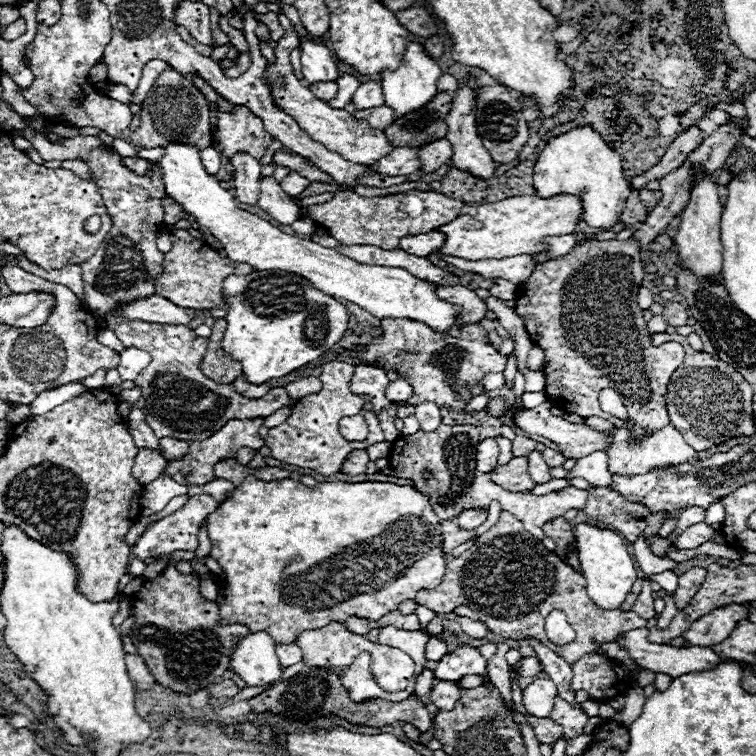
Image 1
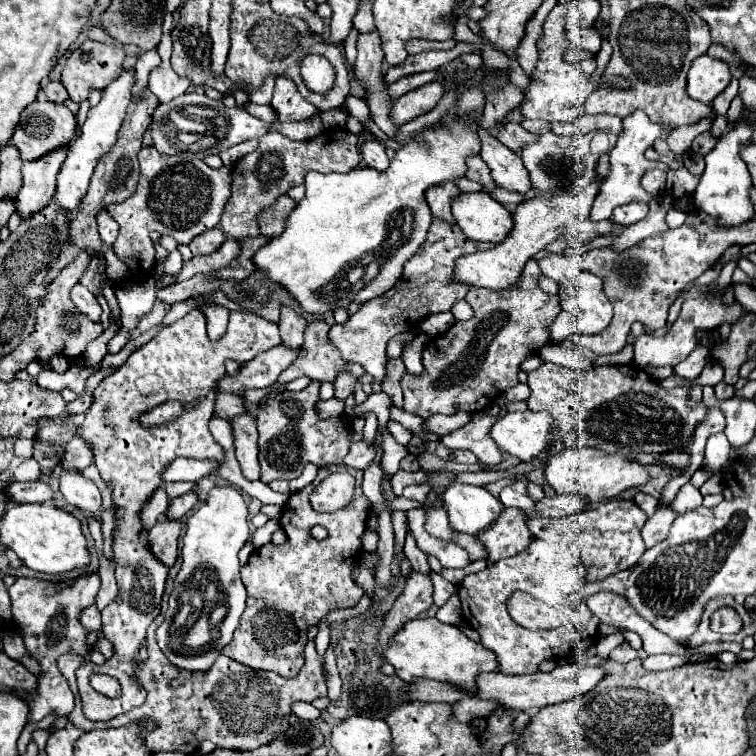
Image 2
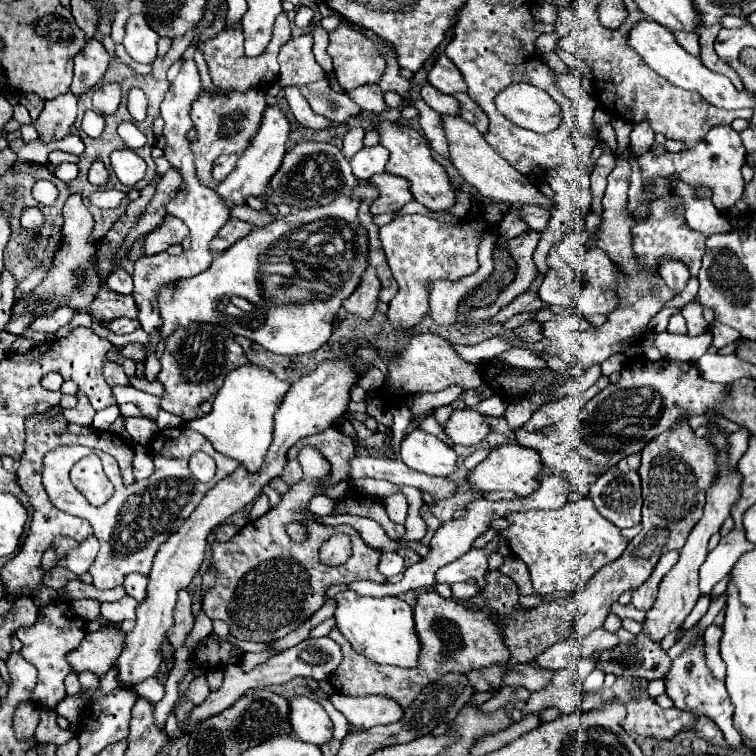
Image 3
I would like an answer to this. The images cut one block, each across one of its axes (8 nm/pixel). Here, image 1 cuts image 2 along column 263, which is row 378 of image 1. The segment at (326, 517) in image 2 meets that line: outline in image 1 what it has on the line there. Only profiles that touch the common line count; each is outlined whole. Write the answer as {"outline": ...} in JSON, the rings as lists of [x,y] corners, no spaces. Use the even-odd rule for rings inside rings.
{"outline":[[[734,118],[734,124],[718,126],[702,142],[702,146],[688,156],[688,160],[676,172],[664,176],[660,180],[662,200],[650,212],[648,222],[644,222],[642,228],[638,228],[628,240],[606,240],[606,242],[588,240],[588,242],[572,248],[570,254],[536,266],[536,270],[530,274],[530,278],[526,282],[518,284],[514,308],[516,308],[516,314],[524,320],[530,340],[536,346],[540,346],[546,354],[546,360],[548,360],[544,366],[546,386],[548,386],[546,396],[556,408],[578,414],[582,418],[590,418],[590,416],[604,418],[604,412],[598,406],[598,392],[604,388],[612,388],[618,392],[618,396],[622,398],[622,404],[628,408],[628,420],[634,420],[634,428],[632,428],[634,438],[642,438],[644,434],[652,434],[670,424],[670,418],[666,412],[666,388],[668,388],[672,372],[684,360],[684,348],[678,342],[666,342],[662,346],[652,346],[652,342],[650,342],[646,320],[642,318],[642,308],[636,302],[638,288],[646,274],[644,260],[642,260],[642,248],[648,246],[650,242],[654,242],[656,236],[660,236],[670,226],[670,222],[678,216],[678,212],[686,206],[686,202],[690,198],[692,164],[704,162],[704,168],[708,172],[718,172],[724,166],[726,158],[730,156],[732,148],[742,138],[742,130],[744,130],[744,126],[736,118]]]}

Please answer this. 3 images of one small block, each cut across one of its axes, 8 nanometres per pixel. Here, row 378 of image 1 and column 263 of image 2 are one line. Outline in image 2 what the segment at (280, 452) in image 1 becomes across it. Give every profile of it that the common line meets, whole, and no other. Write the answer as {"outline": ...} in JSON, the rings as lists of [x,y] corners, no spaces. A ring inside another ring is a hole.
{"outline":[[[194,308],[184,318],[164,326],[148,344],[132,352],[128,360],[114,374],[106,376],[94,390],[94,402],[78,430],[86,444],[94,448],[94,466],[98,468],[102,480],[110,486],[112,506],[116,508],[116,514],[120,514],[112,534],[116,562],[114,572],[120,592],[118,598],[102,610],[102,634],[114,644],[116,654],[100,666],[84,664],[76,672],[84,714],[90,720],[110,720],[146,700],[146,692],[140,690],[138,682],[134,680],[134,664],[138,658],[138,648],[144,644],[146,628],[160,614],[160,598],[168,568],[150,552],[146,542],[146,530],[140,520],[144,504],[152,498],[152,490],[162,484],[162,472],[174,458],[186,456],[198,460],[224,460],[222,448],[214,442],[208,430],[208,420],[214,414],[218,380],[226,376],[224,362],[232,358],[244,364],[266,348],[278,346],[280,342],[282,338],[276,324],[242,310],[230,312],[226,334],[212,342],[206,334],[206,318],[202,310]],[[174,400],[190,410],[184,410],[176,420],[166,424],[142,428],[142,414]],[[92,674],[108,674],[116,678],[122,686],[122,694],[118,698],[106,698],[104,694],[96,692],[88,680]]]}

